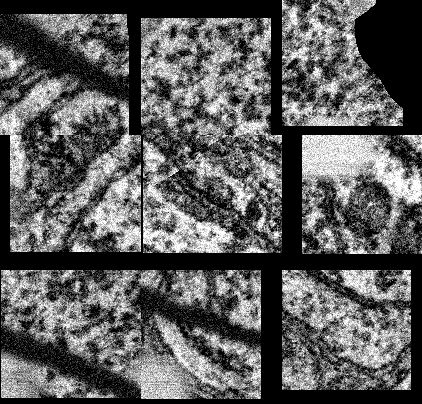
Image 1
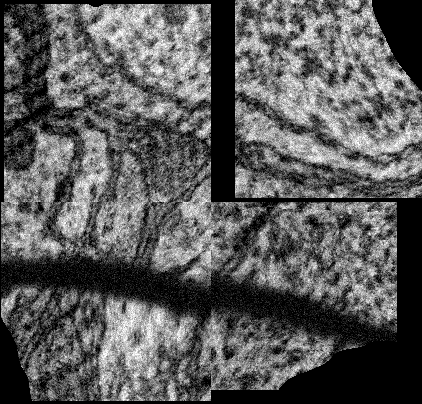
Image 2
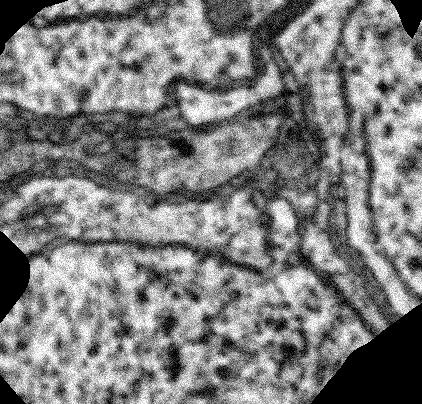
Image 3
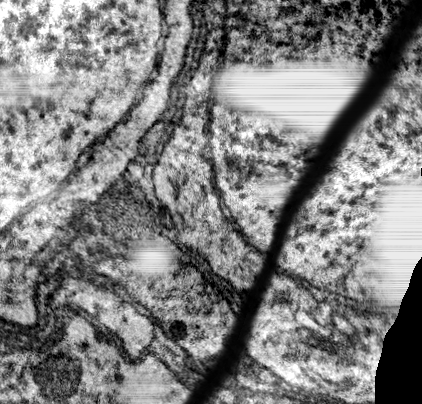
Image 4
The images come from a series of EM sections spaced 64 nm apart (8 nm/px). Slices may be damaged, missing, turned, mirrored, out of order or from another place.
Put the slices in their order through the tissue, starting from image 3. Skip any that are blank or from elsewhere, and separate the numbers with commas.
3, 4, 2, 1

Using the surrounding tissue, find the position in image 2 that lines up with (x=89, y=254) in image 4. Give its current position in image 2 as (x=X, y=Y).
(x=133, y=149)

